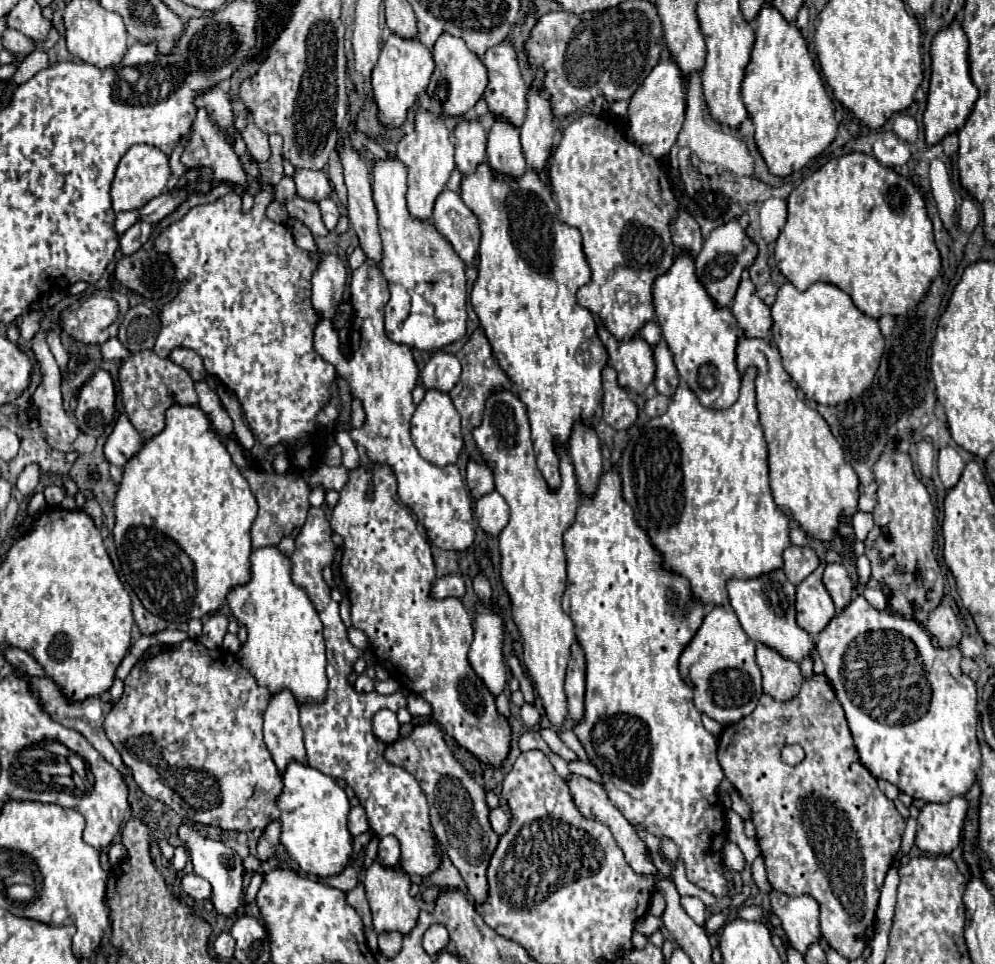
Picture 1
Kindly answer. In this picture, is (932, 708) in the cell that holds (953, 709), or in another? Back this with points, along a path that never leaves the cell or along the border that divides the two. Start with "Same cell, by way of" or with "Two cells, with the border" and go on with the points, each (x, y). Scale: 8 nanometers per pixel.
Same cell, by way of (943, 711)

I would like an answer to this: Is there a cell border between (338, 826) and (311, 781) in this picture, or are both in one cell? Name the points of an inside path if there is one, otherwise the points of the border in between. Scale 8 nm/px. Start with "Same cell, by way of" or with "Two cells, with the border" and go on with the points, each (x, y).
Same cell, by way of (311, 803)

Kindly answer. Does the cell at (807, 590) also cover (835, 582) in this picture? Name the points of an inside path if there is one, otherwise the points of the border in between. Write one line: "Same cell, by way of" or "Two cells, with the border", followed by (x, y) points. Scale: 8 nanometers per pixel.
Two cells, with the border (825, 566), (822, 581), (838, 611)

